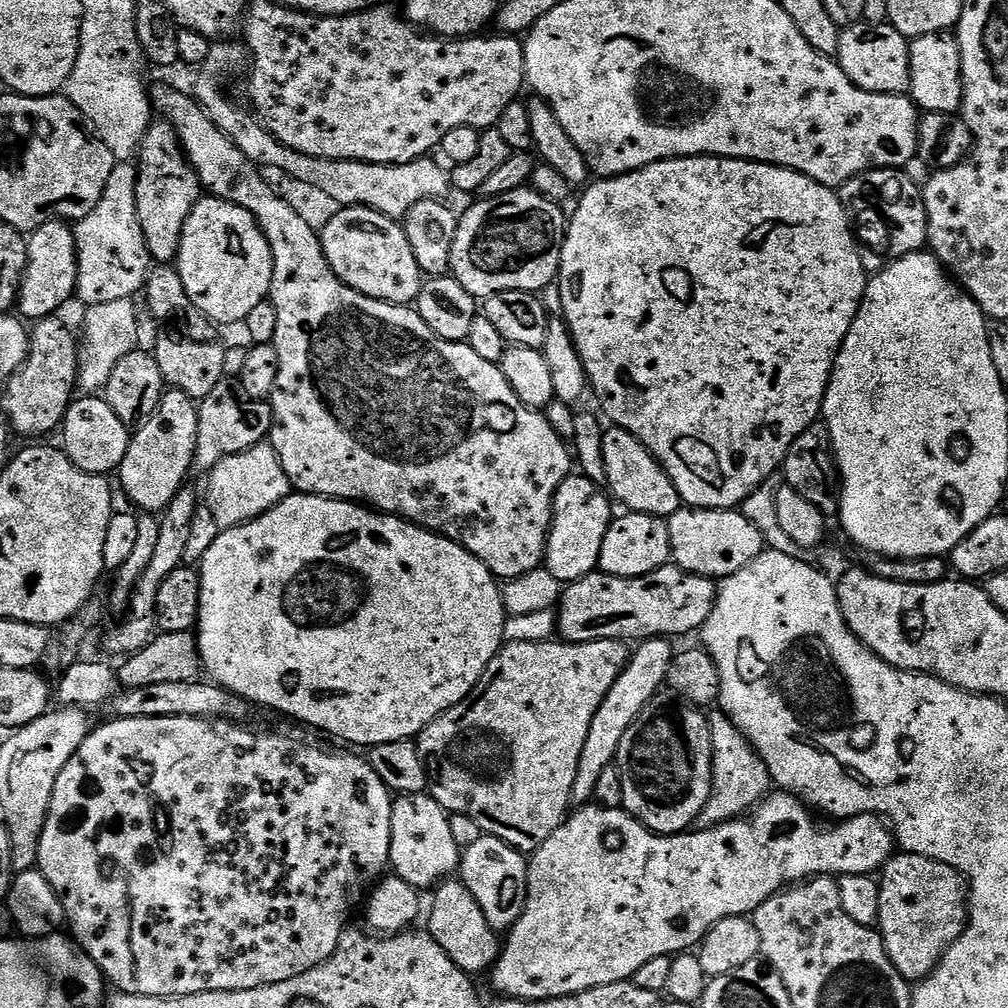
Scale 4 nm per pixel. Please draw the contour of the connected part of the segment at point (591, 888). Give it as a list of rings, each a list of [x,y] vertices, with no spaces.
[[[783,790],[773,791],[764,797],[747,818],[727,820],[724,824],[715,824],[712,828],[689,830],[675,836],[661,836],[645,828],[639,820],[628,815],[623,808],[601,808],[592,802],[587,806],[580,806],[565,819],[564,823],[542,842],[542,846],[531,853],[528,860],[528,897],[524,903],[522,914],[518,922],[507,933],[500,949],[494,967],[491,969],[492,984],[497,988],[499,995],[513,1000],[549,1000],[559,996],[569,996],[582,990],[590,990],[594,986],[606,986],[610,982],[632,980],[646,962],[659,956],[675,957],[677,954],[687,953],[695,949],[704,939],[713,926],[731,916],[751,917],[777,892],[783,892],[789,886],[795,886],[809,878],[830,876],[839,878],[850,874],[876,874],[888,863],[894,852],[894,836],[889,825],[878,816],[849,816],[841,819],[833,828],[819,828],[812,821],[813,813],[809,805],[799,796]]]

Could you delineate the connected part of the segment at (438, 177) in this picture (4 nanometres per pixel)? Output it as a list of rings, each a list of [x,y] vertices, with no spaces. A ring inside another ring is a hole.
[[[216,42],[211,45],[209,50],[209,58],[202,65],[204,73],[200,75],[197,82],[195,95],[202,98],[205,112],[209,118],[224,131],[234,142],[234,146],[238,146],[238,150],[242,150],[242,154],[246,154],[246,158],[250,158],[250,162],[261,170],[269,170],[268,168],[277,168],[280,172],[285,172],[288,176],[293,176],[300,184],[309,184],[312,188],[317,188],[324,196],[329,196],[336,203],[336,206],[345,208],[372,208],[375,212],[380,212],[384,216],[393,218],[403,218],[408,215],[408,211],[414,206],[418,206],[418,202],[423,200],[435,200],[437,198],[447,197],[450,192],[450,176],[446,171],[443,163],[435,164],[432,158],[421,158],[419,160],[411,160],[405,164],[368,164],[364,160],[323,160],[322,158],[314,158],[307,156],[301,152],[296,152],[290,146],[286,146],[282,142],[278,142],[278,138],[274,138],[274,134],[251,111],[243,112],[236,104],[231,104],[222,93],[216,89],[216,76],[212,72],[232,72],[235,68],[240,68],[249,63],[250,53],[243,43],[224,44],[228,42]]]

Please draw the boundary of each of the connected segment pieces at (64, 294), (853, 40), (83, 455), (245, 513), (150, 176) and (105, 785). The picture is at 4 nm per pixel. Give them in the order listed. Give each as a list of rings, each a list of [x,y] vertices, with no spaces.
[[[48,220],[27,237],[28,261],[24,277],[20,283],[20,298],[18,301],[18,312],[25,321],[35,322],[45,320],[47,316],[57,315],[60,307],[76,294],[76,283],[78,282],[78,254],[76,253],[76,233],[71,223],[62,220]]]
[[[890,23],[880,25],[851,24],[840,34],[840,45],[836,51],[840,69],[858,86],[867,92],[890,92],[904,94],[912,86],[912,62],[908,49],[909,37]]]
[[[85,395],[73,399],[68,412],[64,416],[62,433],[64,444],[62,450],[82,470],[95,476],[107,477],[108,472],[115,473],[120,467],[122,458],[126,458],[130,439],[129,425],[124,424],[114,410],[99,395]]]
[[[261,442],[248,451],[226,456],[208,474],[206,507],[218,521],[220,529],[234,528],[255,520],[274,505],[279,504],[292,490],[277,454],[269,443]]]
[[[165,120],[149,125],[136,165],[138,216],[143,236],[147,240],[149,257],[158,264],[173,263],[180,249],[186,218],[202,196],[200,179],[184,153],[176,129]]]
[[[112,718],[109,724],[97,727],[78,746],[74,758],[66,762],[62,774],[58,774],[58,782],[54,786],[54,794],[50,798],[50,810],[46,818],[46,826],[42,830],[40,849],[38,850],[38,870],[54,886],[58,898],[64,907],[64,918],[67,927],[72,927],[71,939],[75,941],[81,952],[85,952],[98,966],[105,981],[116,987],[117,993],[125,996],[193,996],[207,992],[241,992],[242,990],[258,990],[262,986],[274,986],[278,982],[290,982],[290,978],[298,978],[298,974],[306,974],[306,970],[314,970],[314,966],[324,964],[334,954],[340,937],[346,931],[344,923],[356,903],[365,899],[370,886],[385,875],[384,867],[390,864],[390,818],[392,817],[393,793],[381,782],[378,774],[368,765],[367,759],[361,756],[335,756],[332,752],[323,752],[312,744],[303,744],[300,740],[291,740],[288,736],[279,736],[276,732],[251,732],[244,724],[234,724],[230,720],[203,720],[202,718]]]

